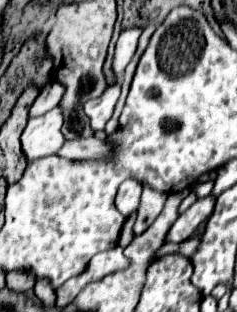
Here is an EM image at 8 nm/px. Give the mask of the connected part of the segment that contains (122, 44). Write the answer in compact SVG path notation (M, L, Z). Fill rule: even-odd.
M129 28L129 30L123 30L119 40L117 40L117 46L115 46L115 56L113 56L113 72L115 76L123 76L127 64L131 62L135 50L137 50L137 40L141 36L141 28Z

